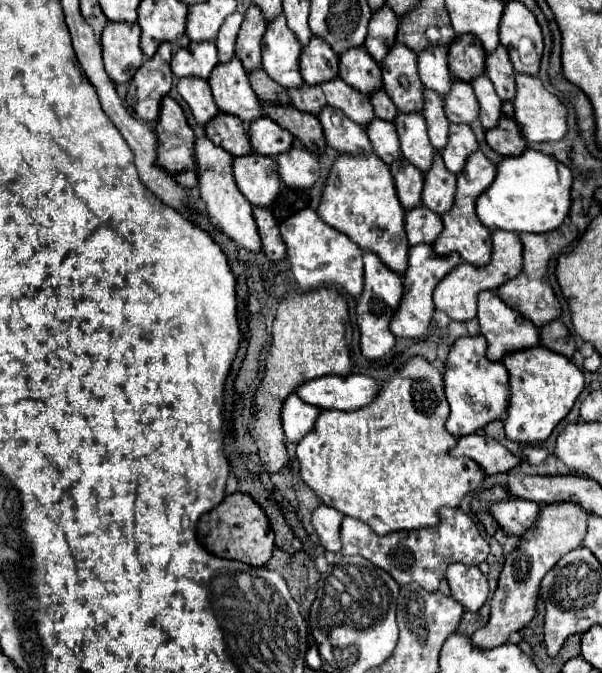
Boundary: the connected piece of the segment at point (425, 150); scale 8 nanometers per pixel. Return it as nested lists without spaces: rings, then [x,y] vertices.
[[[398,114],[396,130],[400,138],[402,156],[412,162],[420,172],[428,172],[432,168],[436,150],[428,140],[428,128],[422,114]]]

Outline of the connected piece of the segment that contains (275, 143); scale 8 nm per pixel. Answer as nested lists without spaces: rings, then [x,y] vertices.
[[[268,116],[252,122],[248,128],[248,134],[250,134],[254,152],[262,154],[262,156],[270,156],[270,158],[288,152],[294,144],[292,134],[288,134],[288,130],[278,126]]]

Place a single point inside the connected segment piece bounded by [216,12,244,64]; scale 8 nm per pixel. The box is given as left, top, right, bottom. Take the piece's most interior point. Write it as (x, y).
(226, 40)

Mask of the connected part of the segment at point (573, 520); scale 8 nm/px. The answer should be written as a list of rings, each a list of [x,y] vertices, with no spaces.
[[[554,502],[542,506],[540,518],[528,528],[528,532],[522,536],[518,548],[506,556],[496,596],[502,602],[502,620],[498,624],[498,630],[476,630],[470,638],[472,644],[482,650],[492,650],[496,646],[502,646],[508,642],[508,636],[516,630],[522,630],[532,622],[536,616],[536,600],[540,594],[540,582],[542,578],[556,566],[556,562],[568,554],[568,550],[580,548],[584,534],[586,534],[586,510],[582,510],[576,504],[566,502]]]

